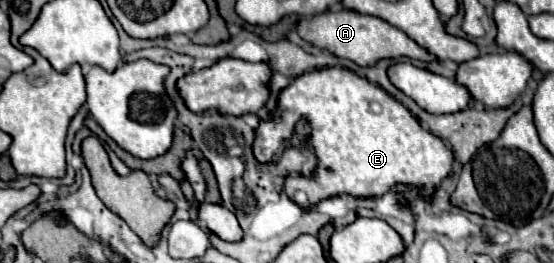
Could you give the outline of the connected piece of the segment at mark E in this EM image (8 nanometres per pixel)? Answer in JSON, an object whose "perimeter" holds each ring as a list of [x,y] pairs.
{"perimeter":[[[342,67],[304,73],[282,91],[280,107],[276,103],[270,117],[260,119],[260,127],[256,129],[256,159],[274,159],[282,141],[288,141],[292,135],[294,127],[290,119],[292,123],[306,119],[312,125],[312,145],[318,157],[318,165],[310,177],[294,175],[285,180],[285,193],[300,207],[312,207],[334,195],[376,197],[396,183],[434,189],[452,169],[454,155],[440,137],[422,129],[410,111],[382,87]]]}

